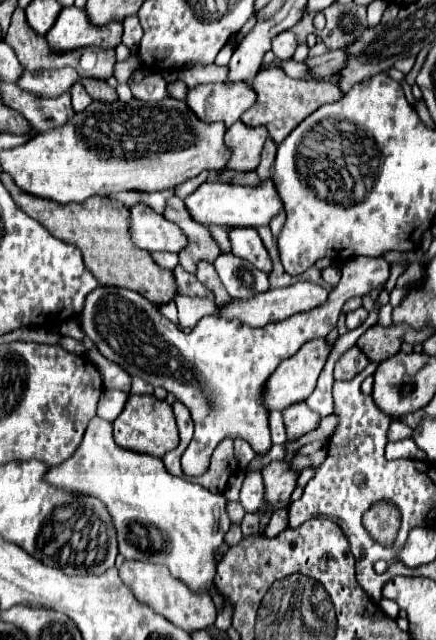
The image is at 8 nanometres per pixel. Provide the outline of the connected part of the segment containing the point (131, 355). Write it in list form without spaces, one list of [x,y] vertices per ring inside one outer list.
[[[357,257],[347,261],[341,273],[343,277],[329,293],[327,303],[261,329],[251,329],[237,319],[209,315],[203,317],[191,333],[183,333],[143,295],[129,289],[97,287],[85,301],[83,331],[103,357],[121,365],[129,375],[141,377],[153,387],[167,389],[167,393],[173,393],[175,399],[189,409],[195,433],[181,457],[181,465],[185,475],[203,475],[215,447],[227,437],[247,441],[259,457],[271,449],[269,411],[263,405],[267,379],[277,365],[295,355],[303,343],[327,337],[349,297],[365,295],[385,283],[389,279],[389,263],[385,259]]]

